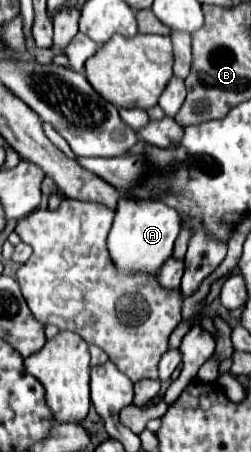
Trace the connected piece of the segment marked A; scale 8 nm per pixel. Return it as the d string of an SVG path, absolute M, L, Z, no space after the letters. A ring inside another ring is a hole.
M120 198L116 218L108 234L108 252L118 274L158 274L162 264L172 256L174 240L180 232L178 212L156 200Z

